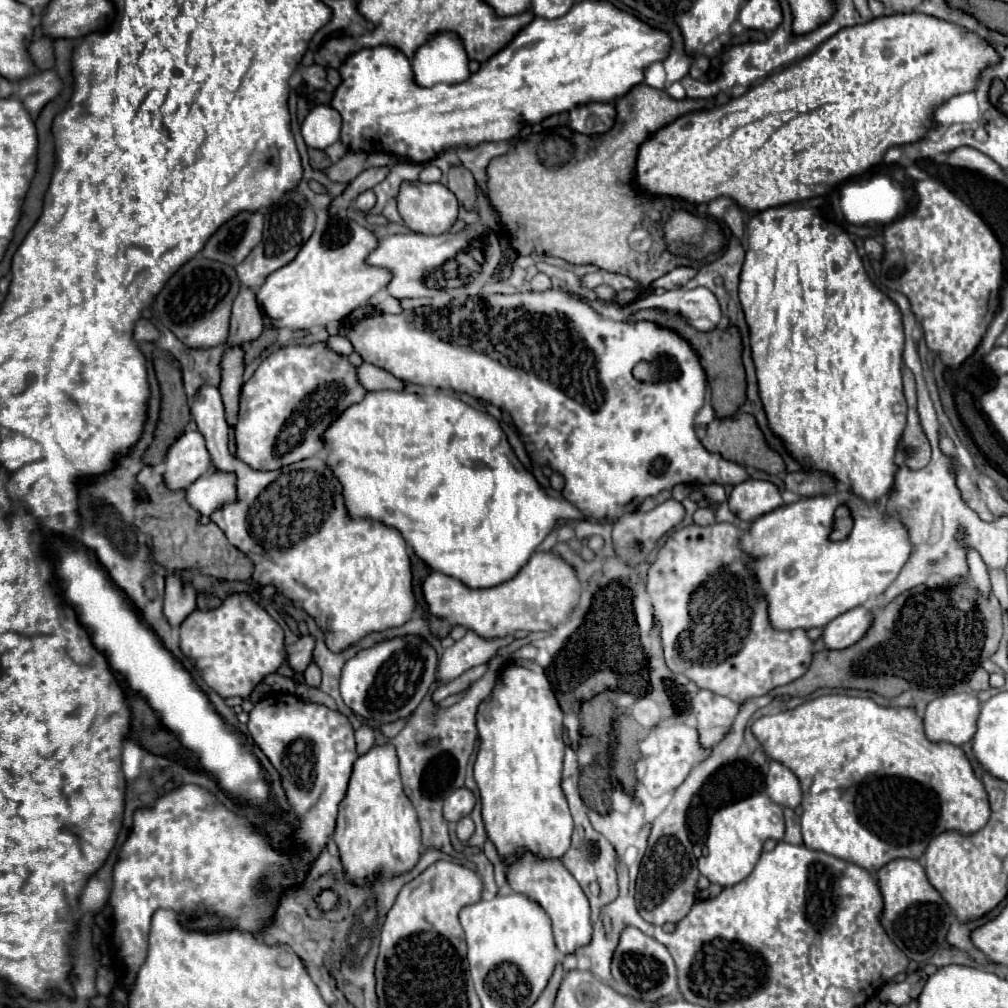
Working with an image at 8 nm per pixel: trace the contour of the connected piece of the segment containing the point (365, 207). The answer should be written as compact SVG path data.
M364 191L362 195L358 195L358 199L354 201L354 207L368 213L372 207L376 205L376 195L372 191Z

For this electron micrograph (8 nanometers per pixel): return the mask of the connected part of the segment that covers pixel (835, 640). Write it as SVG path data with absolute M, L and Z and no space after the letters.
M854 607L838 615L824 627L824 635L822 635L824 647L846 649L854 645L858 639L862 639L862 635L866 633L866 627L870 627L870 619L872 619L872 613L864 607Z

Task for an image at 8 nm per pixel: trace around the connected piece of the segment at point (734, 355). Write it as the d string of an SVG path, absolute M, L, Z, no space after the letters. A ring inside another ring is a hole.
M640 311L636 315L630 317L630 323L636 321L652 321L660 327L666 327L670 331L676 331L682 339L686 339L690 343L690 347L694 349L694 353L700 357L702 369L706 371L706 381L710 385L710 403L714 409L716 417L730 417L736 413L736 409L744 403L746 399L746 383L744 383L744 367L740 363L740 353L742 353L742 341L740 341L740 333L736 327L728 327L728 329L714 329L708 333L698 333L694 327L690 327L682 317L668 317L664 311Z

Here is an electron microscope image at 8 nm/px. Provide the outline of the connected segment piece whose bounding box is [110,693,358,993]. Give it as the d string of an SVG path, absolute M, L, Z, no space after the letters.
M272 695L254 705L250 711L248 731L270 759L282 779L282 789L296 817L300 817L300 827L290 835L290 851L280 851L272 847L272 841L260 833L246 817L230 811L216 795L200 785L180 785L172 791L160 795L152 807L140 807L134 813L134 823L128 839L118 851L118 861L112 869L112 905L114 931L113 939L117 960L124 965L122 985L130 993L138 975L142 959L146 959L146 939L150 931L150 919L156 909L174 911L186 929L192 931L230 931L238 929L252 933L258 939L262 931L274 921L280 907L280 899L294 887L302 887L310 865L328 845L330 835L336 827L338 805L346 797L352 767L358 759L354 729L350 721L330 711L326 705L308 703L296 695Z

